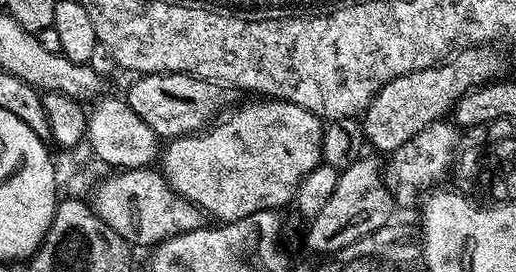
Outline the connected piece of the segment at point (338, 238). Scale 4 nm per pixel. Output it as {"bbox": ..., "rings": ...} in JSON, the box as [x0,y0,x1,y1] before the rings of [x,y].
{"bbox":[308,156,394,256],"rings":[[[362,156],[350,168],[339,171],[337,187],[326,200],[322,210],[310,218],[308,246],[324,256],[335,255],[335,250],[344,250],[355,244],[359,238],[367,239],[378,228],[393,221],[394,199],[386,174],[369,156]]]}

